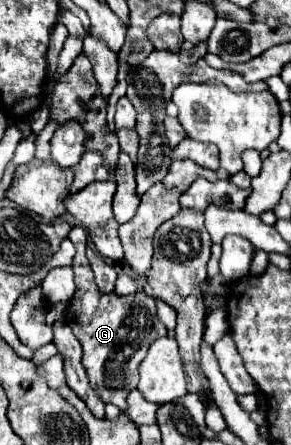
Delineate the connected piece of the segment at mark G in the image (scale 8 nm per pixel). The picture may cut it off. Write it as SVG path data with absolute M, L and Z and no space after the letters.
M73 227L69 233L69 239L73 241L77 253L73 257L73 273L75 273L75 285L77 291L69 303L67 311L67 325L73 329L75 337L79 339L83 347L83 367L87 371L89 383L95 389L95 393L105 401L113 403L119 409L127 407L127 395L133 391L139 383L139 363L143 361L149 341L167 335L165 325L157 319L155 313L155 301L147 297L145 293L135 293L133 297L117 297L115 293L103 295L99 293L93 271L89 267L89 261L85 257L85 245L87 245L87 233L81 227Z

